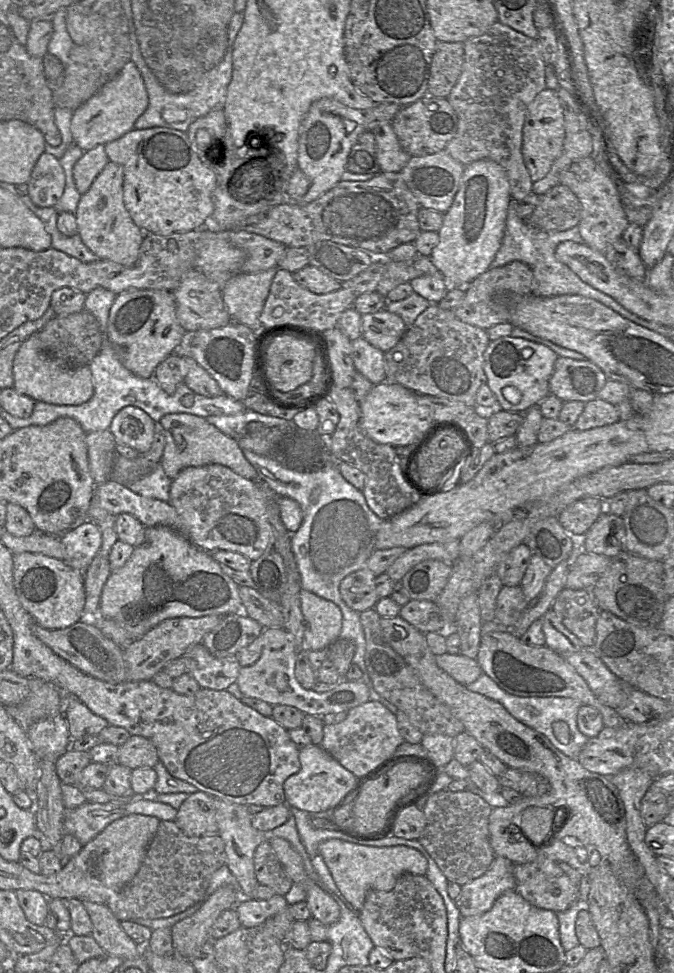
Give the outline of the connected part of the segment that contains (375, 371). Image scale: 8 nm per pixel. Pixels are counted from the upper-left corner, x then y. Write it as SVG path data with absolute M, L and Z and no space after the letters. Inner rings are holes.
M361 336L351 341L351 353L356 372L365 376L373 385L386 381L384 352Z

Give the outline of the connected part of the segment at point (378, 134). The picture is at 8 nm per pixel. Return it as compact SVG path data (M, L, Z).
M382 122L372 132L381 172L400 172L411 156L402 148L391 122Z

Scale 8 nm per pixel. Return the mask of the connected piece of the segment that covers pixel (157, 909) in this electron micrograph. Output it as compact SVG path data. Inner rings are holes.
M160 821L149 843L144 859L135 876L107 903L119 921L168 918L185 911L199 901L204 901L212 874L225 864L224 842L218 834L199 837L185 835L175 821Z

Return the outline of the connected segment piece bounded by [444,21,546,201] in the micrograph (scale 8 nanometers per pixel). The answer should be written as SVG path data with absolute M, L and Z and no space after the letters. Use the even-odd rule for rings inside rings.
M497 21L483 34L464 42L462 71L446 98L457 115L458 128L444 150L465 166L481 159L492 160L501 165L509 181L510 196L516 201L532 192L533 182L522 157L522 129L528 105L546 88L545 72L546 63L537 39Z

